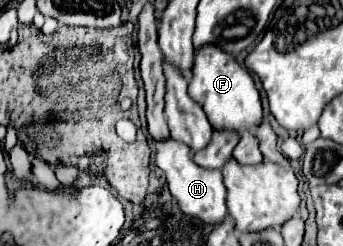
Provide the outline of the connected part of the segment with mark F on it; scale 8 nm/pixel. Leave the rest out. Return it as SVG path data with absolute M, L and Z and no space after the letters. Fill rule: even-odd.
M204 45L196 51L192 77L188 81L188 93L194 101L198 101L208 121L214 129L254 129L262 121L262 105L260 95L254 85L252 75L240 67L240 63L226 51L218 49L218 45Z

